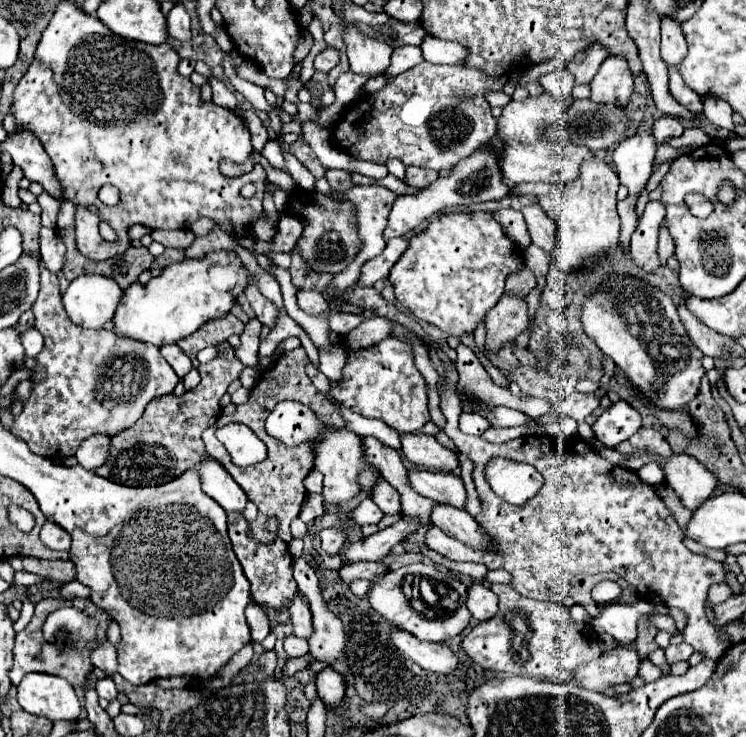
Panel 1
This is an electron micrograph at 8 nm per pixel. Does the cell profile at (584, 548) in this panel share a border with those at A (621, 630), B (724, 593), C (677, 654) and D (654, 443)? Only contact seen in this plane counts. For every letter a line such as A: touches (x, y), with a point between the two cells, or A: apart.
A: touches (647, 601)
B: touches (713, 584)
C: touches (689, 644)
D: touches (628, 468)

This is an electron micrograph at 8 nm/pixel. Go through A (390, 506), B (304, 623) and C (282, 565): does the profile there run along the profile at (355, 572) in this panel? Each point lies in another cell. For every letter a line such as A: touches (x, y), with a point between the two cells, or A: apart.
A: apart
B: apart
C: apart

